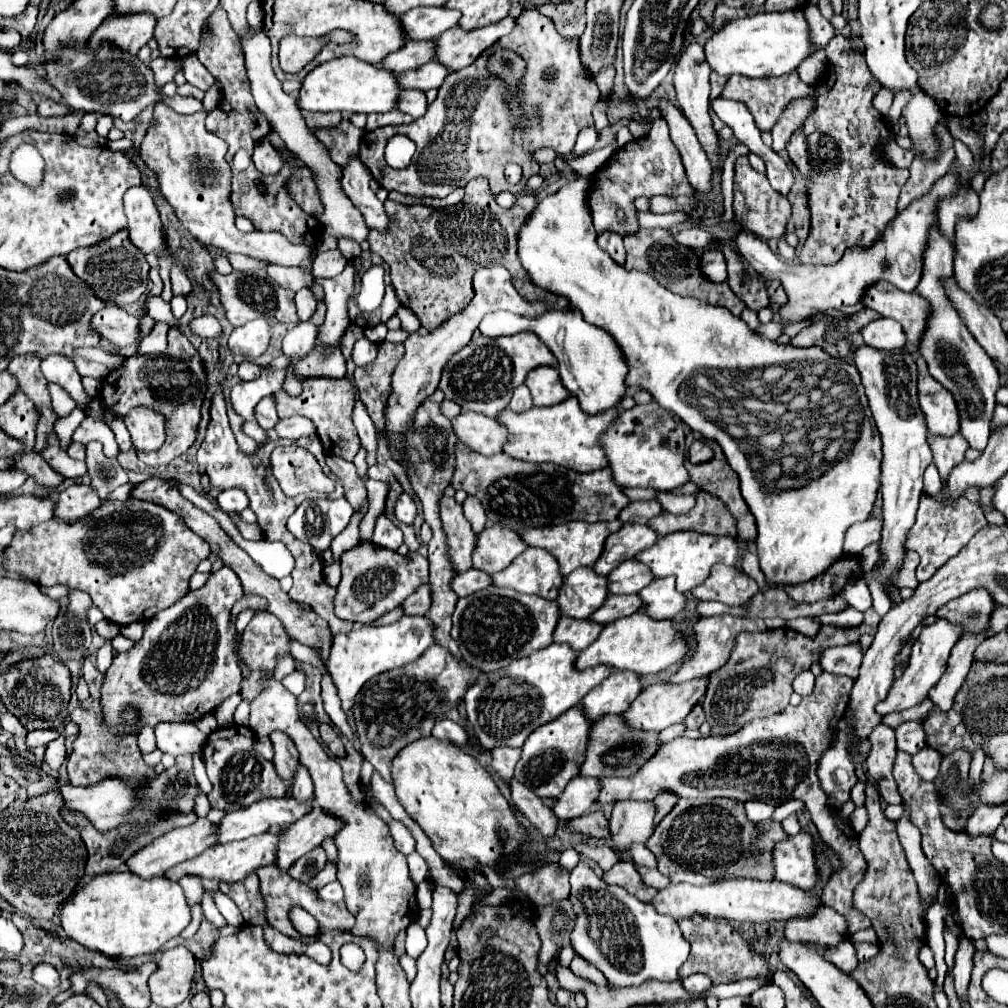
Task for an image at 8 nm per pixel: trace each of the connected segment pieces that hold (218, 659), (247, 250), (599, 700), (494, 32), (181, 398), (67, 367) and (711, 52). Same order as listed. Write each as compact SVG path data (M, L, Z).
M223 566L219 572L211 574L209 582L203 588L189 592L169 610L163 610L155 614L149 622L145 622L143 638L131 650L117 654L105 674L101 690L105 726L125 730L121 724L121 710L129 704L141 708L141 726L157 726L159 722L195 722L203 714L213 712L227 696L239 692L241 670L235 656L235 630L231 626L231 608L241 598L243 586L237 574L231 568Z
M155 104L157 126L147 130L139 152L147 166L157 174L163 198L173 206L181 224L207 246L217 246L227 252L237 252L267 260L277 266L297 266L311 272L315 260L315 246L291 244L279 232L239 232L235 228L235 212L229 202L231 194L231 168L225 160L227 146L221 138L205 128L207 112L197 112L191 116L181 116L165 104Z
M611 672L599 686L589 690L589 694L581 700L581 708L585 718L595 722L605 714L623 714L639 696L639 692L639 674Z
M503 18L497 24L477 28L471 32L459 30L459 26L441 34L439 42L435 42L435 62L441 62L449 72L457 72L477 60L477 56L495 44L499 38L509 34L515 26L513 18Z
M177 328L169 330L169 346L165 354L159 356L129 356L123 360L123 364L107 374L107 378L101 384L99 398L103 400L105 408L125 416L135 406L145 406L151 410L157 410L161 416L165 416L165 432L167 440L157 452L137 452L139 460L149 466L167 466L173 458L187 452L187 448L195 442L197 436L197 424L201 420L201 404L205 396L205 370L201 366L201 358L187 340L185 334L181 334Z
M51 354L47 358L43 358L41 362L41 372L43 376L53 382L53 384L59 384L61 388L67 390L67 394L83 408L87 410L89 404L95 400L95 396L87 394L83 384L81 384L81 376L79 372L75 370L73 362L65 356L59 356L59 354Z
M803 10L789 12L759 12L745 18L729 20L719 32L705 42L705 60L711 70L719 76L747 76L747 78L767 78L783 76L795 70L809 54L809 26L805 22Z

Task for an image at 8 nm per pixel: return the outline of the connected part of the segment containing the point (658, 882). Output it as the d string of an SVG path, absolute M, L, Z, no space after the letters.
M633 862L633 864L637 866L637 872L643 876L645 884L649 884L649 886L653 886L653 888L667 888L667 886L671 884L669 878L663 876L657 868L647 868L647 866L641 866L641 864L637 864L637 862Z

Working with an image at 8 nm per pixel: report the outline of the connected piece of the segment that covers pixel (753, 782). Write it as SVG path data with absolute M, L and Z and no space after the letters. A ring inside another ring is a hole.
M821 672L821 676L815 678L815 688L811 692L811 696L805 696L801 700L799 706L787 706L785 712L769 716L769 718L757 718L753 722L749 722L749 726L743 726L741 730L737 730L737 734L727 734L721 738L699 738L699 740L691 740L691 738L675 738L667 744L661 746L661 750L649 758L649 762L637 770L637 774L629 776L629 778L601 778L601 794L597 796L599 806L603 804L613 804L617 800L653 800L657 796L659 790L669 790L679 798L717 798L717 796L725 796L725 798L733 798L733 800L759 800L759 802L767 802L773 806L781 806L789 800L803 800L807 810L811 812L811 820L817 826L821 838L825 838L825 842L829 842L833 848L837 848L837 856L843 858L843 872L833 874L827 882L827 886L823 888L823 904L835 908L839 914L843 914L849 922L849 932L857 932L863 928L869 928L871 922L865 914L861 914L855 906L853 906L853 890L857 886L857 882L861 882L861 876L865 876L865 858L857 846L857 834L850 826L848 819L839 820L835 818L831 810L827 808L827 796L821 790L821 784L817 782L817 758L821 758L821 754L825 754L825 750L829 748L829 742L833 740L833 730L837 726L837 722L843 718L845 714L845 706L849 702L849 690L853 688L853 680L849 676L839 676L839 674L829 674L829 672Z

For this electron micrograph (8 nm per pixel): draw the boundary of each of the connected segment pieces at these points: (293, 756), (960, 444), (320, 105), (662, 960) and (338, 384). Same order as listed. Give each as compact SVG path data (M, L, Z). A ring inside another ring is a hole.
M271 732L271 742L273 742L273 750L275 750L275 758L273 758L273 766L277 770L277 776L281 776L281 780L289 786L287 794L291 796L291 786L293 786L293 770L297 770L297 750L291 742L291 738L283 732Z
M953 434L947 438L929 436L927 442L933 452L933 464L939 468L941 478L945 478L953 466L957 466L959 462L965 460L965 450L969 448L969 444L965 442L965 438L961 434Z
M343 56L317 66L303 78L301 90L297 92L297 104L301 110L341 112L343 116L389 112L397 106L399 92L401 90L397 86L395 74L367 64L363 60L357 60L353 56Z
M579 862L575 870L571 872L571 892L569 900L575 910L575 928L571 930L571 946L577 956L585 958L589 964L593 964L597 970L603 972L607 978L609 988L623 988L623 986L637 986L643 984L649 978L673 982L677 980L677 972L683 966L683 962L689 956L689 942L683 938L679 924L663 914L657 914L651 904L645 904L631 896L627 890L619 886L607 886L601 878L593 874L589 864Z
M307 378L303 382L303 390L297 398L285 394L283 390L275 392L275 402L277 402L277 412L279 418L289 418L289 416L305 416L315 424L317 436L323 442L323 448L331 456L339 456L343 460L353 460L361 442L357 438L357 430L351 420L353 404L355 404L355 388L347 378Z

